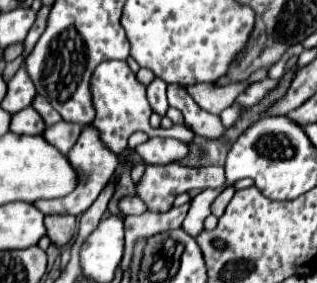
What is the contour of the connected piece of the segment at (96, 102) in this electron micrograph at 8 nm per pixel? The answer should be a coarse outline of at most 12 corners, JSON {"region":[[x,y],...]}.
{"region":[[103,61],[89,87],[93,127],[115,155],[135,131],[191,143],[184,124],[153,129],[145,85]]}

